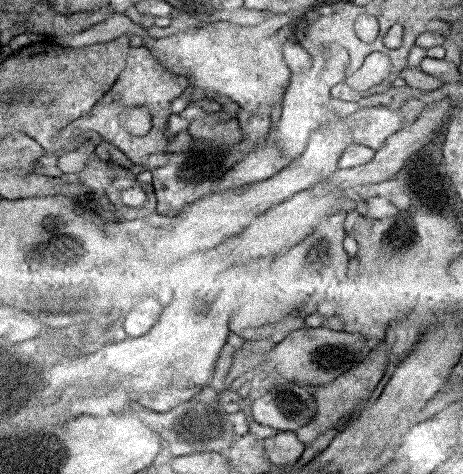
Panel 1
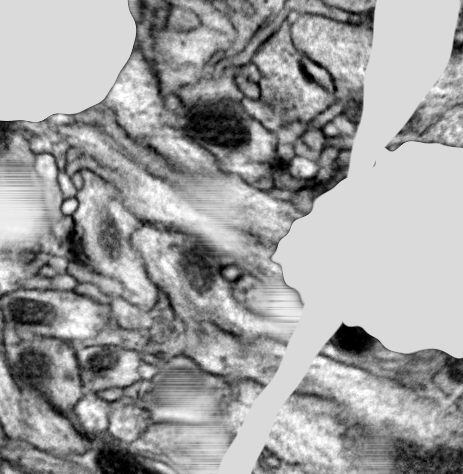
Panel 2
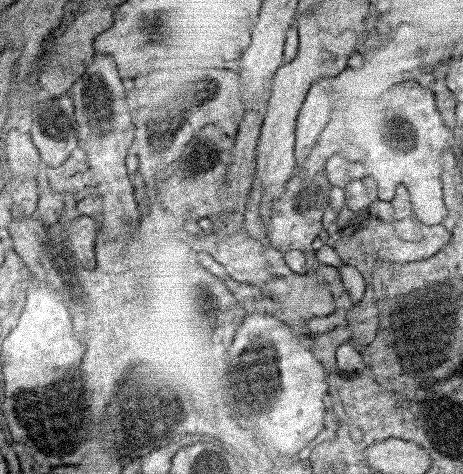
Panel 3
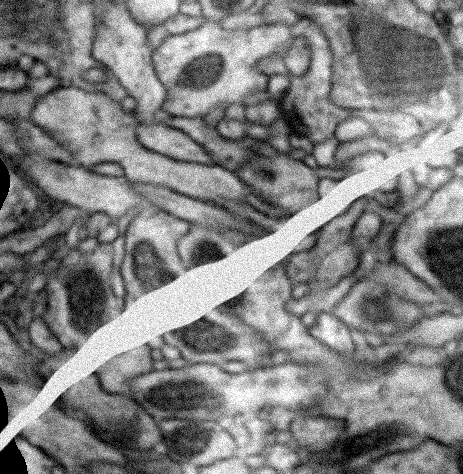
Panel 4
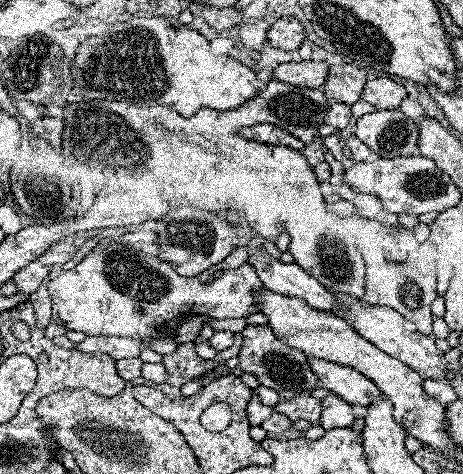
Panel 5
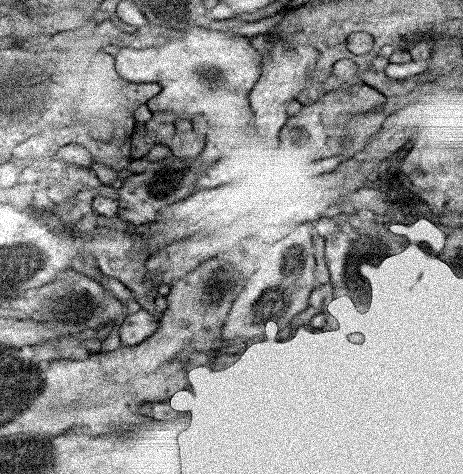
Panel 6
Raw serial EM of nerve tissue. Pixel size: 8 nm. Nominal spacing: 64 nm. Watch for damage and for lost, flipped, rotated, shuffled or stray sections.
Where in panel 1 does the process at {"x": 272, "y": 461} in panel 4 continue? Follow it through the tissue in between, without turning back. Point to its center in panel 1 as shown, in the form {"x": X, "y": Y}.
{"x": 239, "y": 425}

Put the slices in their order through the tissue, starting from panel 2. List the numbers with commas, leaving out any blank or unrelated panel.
2, 1, 5, 6, 3, 4

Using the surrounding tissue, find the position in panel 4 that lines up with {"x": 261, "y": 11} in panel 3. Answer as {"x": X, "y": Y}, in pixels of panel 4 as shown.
{"x": 76, "y": 204}

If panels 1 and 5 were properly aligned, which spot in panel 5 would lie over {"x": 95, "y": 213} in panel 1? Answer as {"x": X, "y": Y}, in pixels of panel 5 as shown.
{"x": 182, "y": 323}

